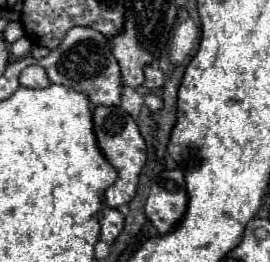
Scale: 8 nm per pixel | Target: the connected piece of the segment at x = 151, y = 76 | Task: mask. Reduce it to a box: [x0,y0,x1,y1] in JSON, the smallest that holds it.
[144,66,164,90]

